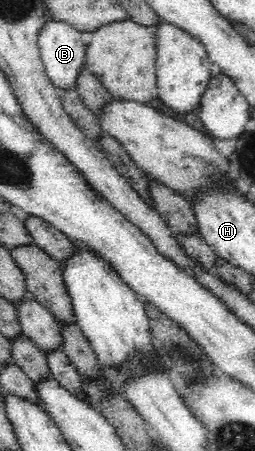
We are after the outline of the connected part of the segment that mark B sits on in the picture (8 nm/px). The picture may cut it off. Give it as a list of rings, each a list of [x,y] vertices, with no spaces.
[[[51,17],[38,38],[38,47],[46,74],[53,85],[60,90],[76,90],[76,80],[86,66],[86,42],[82,40],[82,32],[76,30],[66,22],[56,22]]]

